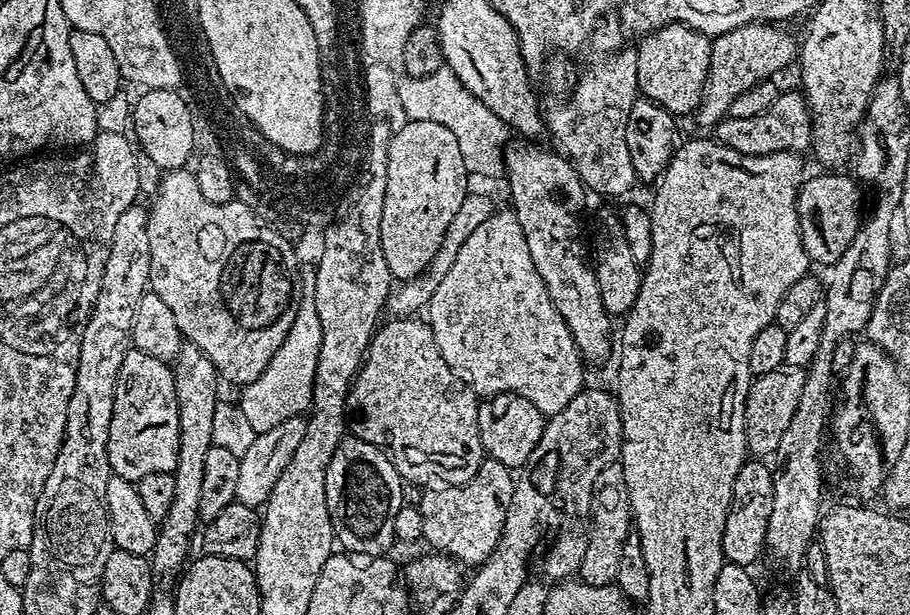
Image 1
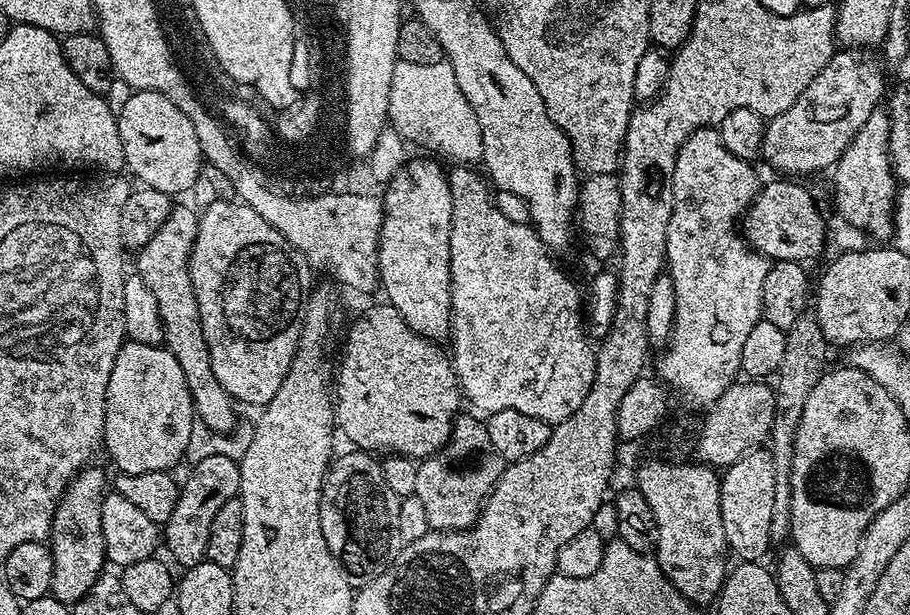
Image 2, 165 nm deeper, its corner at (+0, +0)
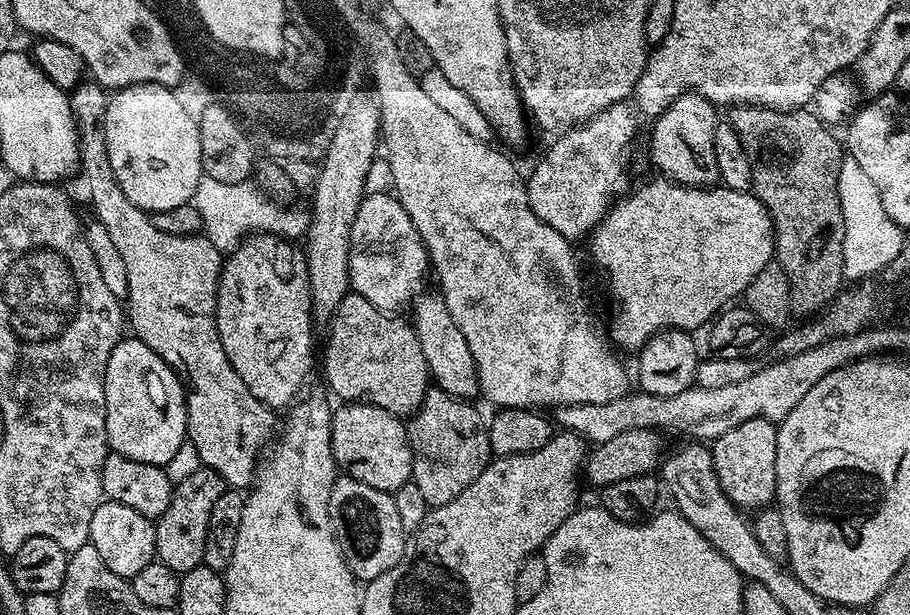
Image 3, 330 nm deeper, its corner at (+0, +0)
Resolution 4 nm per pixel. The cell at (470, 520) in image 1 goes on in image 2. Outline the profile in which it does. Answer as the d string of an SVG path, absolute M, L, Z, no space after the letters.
M457 415L453 420L448 443L416 464L418 482L414 494L426 509L430 526L437 532L457 532L472 527L506 467L490 442L487 423L479 415L464 415Z

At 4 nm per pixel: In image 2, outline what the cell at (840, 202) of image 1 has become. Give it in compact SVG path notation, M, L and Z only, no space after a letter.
M776 178L763 185L742 217L742 235L769 261L809 262L824 248L824 216L816 200L792 178Z

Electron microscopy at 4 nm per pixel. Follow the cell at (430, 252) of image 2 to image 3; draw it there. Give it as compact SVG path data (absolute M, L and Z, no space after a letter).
M421 294L416 297L410 308L410 312L413 312L410 323L416 329L418 346L422 346L422 358L426 358L431 383L452 396L479 397L478 370L474 354L470 354L470 342L466 342L465 336L458 330L454 318L450 318L450 310L446 310L443 299L436 294L428 295Z

